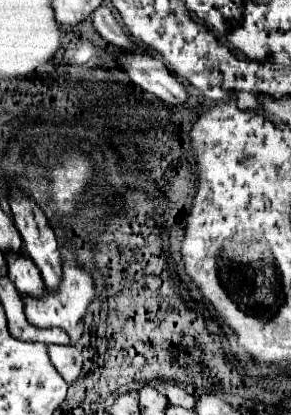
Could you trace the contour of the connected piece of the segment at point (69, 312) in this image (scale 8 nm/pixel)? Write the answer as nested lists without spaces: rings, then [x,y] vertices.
[[[63,253],[63,281],[61,287],[53,293],[49,291],[45,297],[41,299],[31,299],[31,297],[23,297],[25,303],[25,315],[27,321],[39,329],[47,329],[47,327],[61,327],[67,331],[67,335],[71,337],[71,341],[75,343],[81,335],[83,335],[83,317],[87,311],[87,305],[91,303],[95,291],[93,291],[93,279],[83,273],[77,267],[77,261],[71,253]]]

